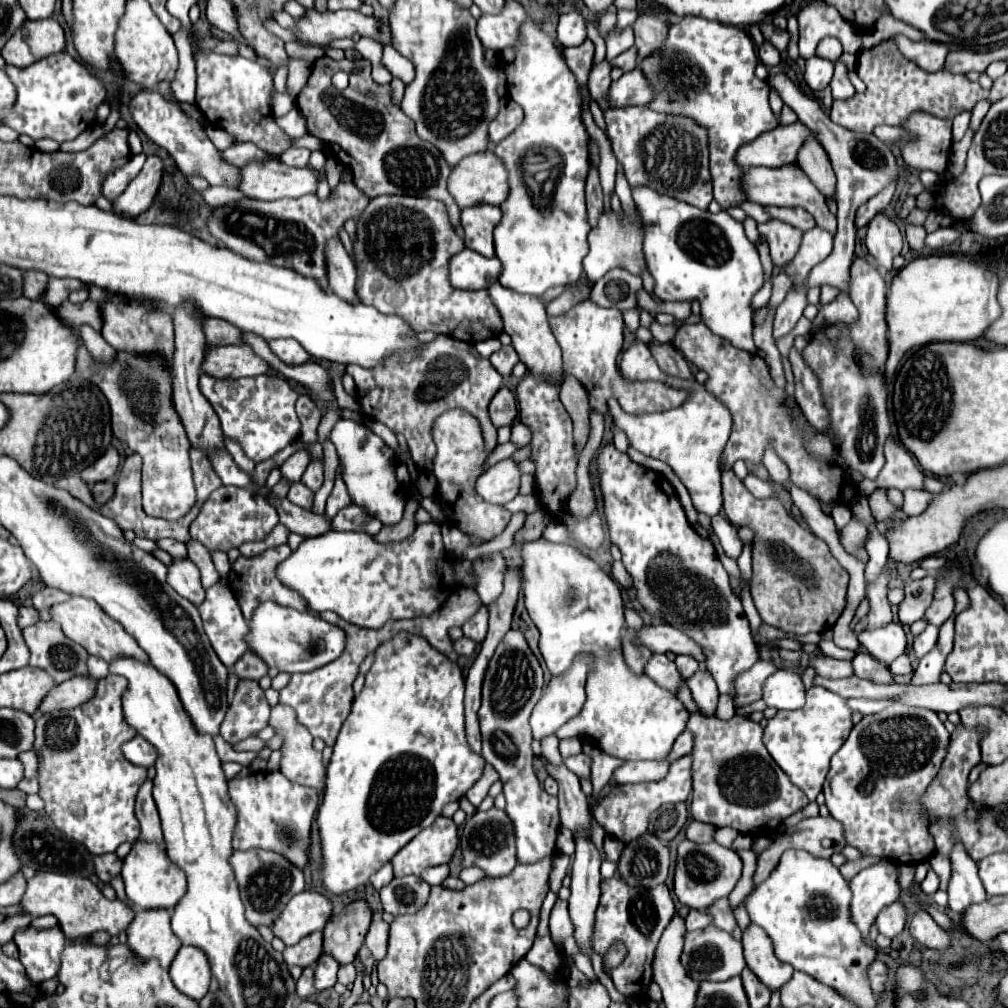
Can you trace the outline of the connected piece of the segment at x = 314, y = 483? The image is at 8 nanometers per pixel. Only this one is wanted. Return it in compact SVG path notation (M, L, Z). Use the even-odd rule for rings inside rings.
M309 462L309 466L307 466L301 480L311 492L317 492L323 484L323 466L321 466L321 462Z

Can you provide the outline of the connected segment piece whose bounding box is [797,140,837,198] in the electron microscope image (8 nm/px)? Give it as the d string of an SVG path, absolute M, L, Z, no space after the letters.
M809 140L799 150L797 164L801 166L801 170L809 176L809 180L817 186L817 190L825 198L833 198L835 196L835 184L837 184L835 172L831 168L827 152L823 150L823 146L817 140Z

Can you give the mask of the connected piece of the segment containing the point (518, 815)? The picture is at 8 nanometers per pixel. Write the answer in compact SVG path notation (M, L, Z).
M509 630L503 642L497 646L483 680L483 704L479 708L479 722L483 736L481 756L501 776L503 794L507 798L505 812L513 822L519 864L535 864L551 856L555 852L555 838L561 826L557 808L559 800L543 790L533 770L535 754L531 750L533 736L529 728L529 716L541 698L541 692L543 670L537 658L529 650L523 634L519 630Z

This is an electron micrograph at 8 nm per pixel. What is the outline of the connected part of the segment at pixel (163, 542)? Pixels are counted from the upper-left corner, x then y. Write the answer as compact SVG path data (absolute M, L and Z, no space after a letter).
M170 538L158 540L156 543L160 549L165 550L172 557L176 558L187 557L187 548L184 543L178 542Z

